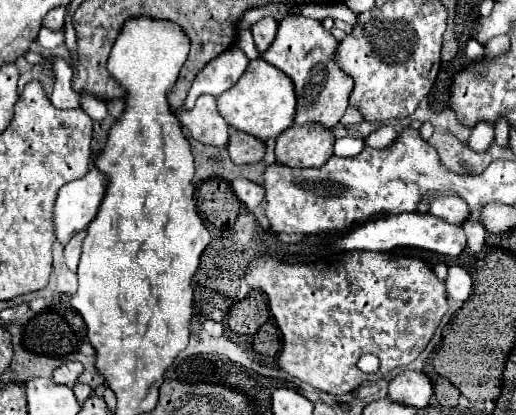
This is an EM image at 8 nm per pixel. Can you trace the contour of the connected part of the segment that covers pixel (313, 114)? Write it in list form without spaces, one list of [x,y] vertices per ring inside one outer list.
[[[289,16],[279,22],[279,30],[273,44],[269,46],[267,52],[261,54],[263,60],[283,70],[293,80],[299,102],[295,114],[297,124],[321,122],[323,126],[333,128],[341,120],[345,108],[349,106],[353,78],[347,72],[343,72],[335,62],[337,48],[339,48],[339,40],[331,32],[323,30],[319,20]]]

